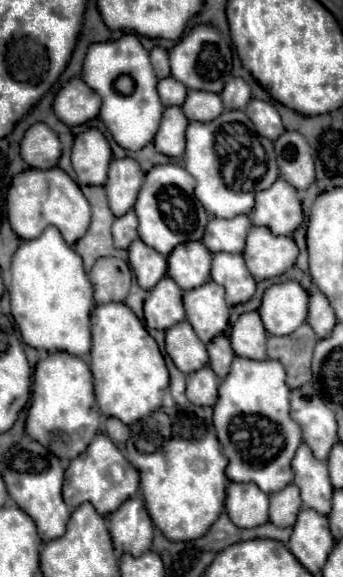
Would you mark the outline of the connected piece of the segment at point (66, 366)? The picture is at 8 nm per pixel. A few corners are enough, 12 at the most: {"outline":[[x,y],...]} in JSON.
{"outline":[[41,358],[25,432],[71,460],[97,436],[87,362]]}

